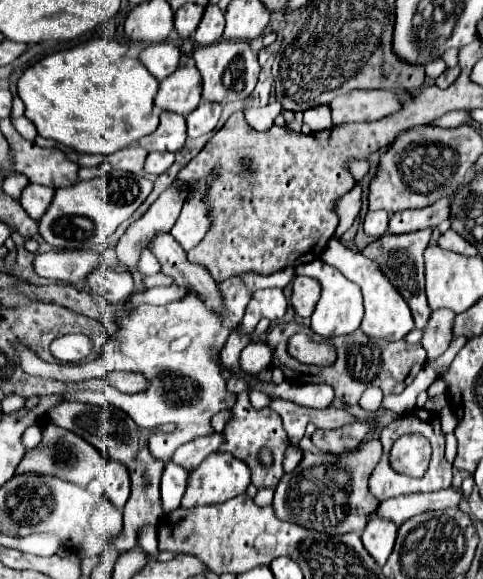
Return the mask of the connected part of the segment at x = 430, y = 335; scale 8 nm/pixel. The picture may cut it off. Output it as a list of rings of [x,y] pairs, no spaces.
[[[435,309],[423,329],[421,345],[427,349],[427,359],[439,357],[451,343],[451,327],[455,313],[449,309]]]

